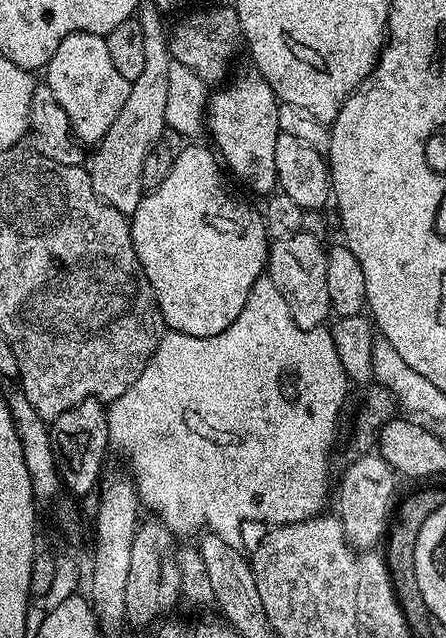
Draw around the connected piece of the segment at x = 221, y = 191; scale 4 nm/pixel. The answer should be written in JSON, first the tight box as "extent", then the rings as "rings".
{"extent":[128,146,269,338],"rings":[[[189,146],[182,154],[180,151],[174,157],[169,175],[142,197],[128,223],[137,264],[160,321],[164,325],[166,322],[169,330],[200,338],[215,336],[235,324],[235,316],[243,312],[247,296],[255,280],[266,273],[269,260],[269,242],[262,215],[229,191],[221,175],[223,166],[218,155],[206,146]]]}

